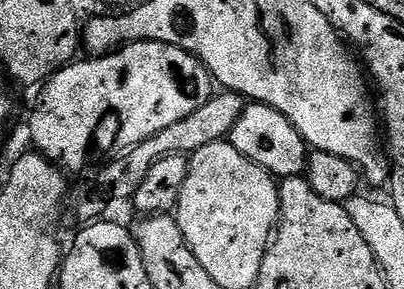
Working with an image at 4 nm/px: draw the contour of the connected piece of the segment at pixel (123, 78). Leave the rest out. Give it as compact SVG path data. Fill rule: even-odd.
M136 41L105 57L85 60L75 60L52 74L41 86L43 89L38 97L38 106L30 113L30 141L35 145L31 146L47 161L66 171L78 169L85 163L86 152L93 147L109 113L114 113L114 137L118 140L119 150L127 151L185 116L192 115L212 96L212 79L206 70L183 49L164 43Z

